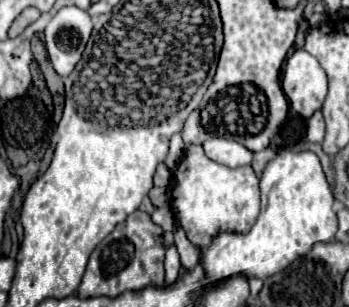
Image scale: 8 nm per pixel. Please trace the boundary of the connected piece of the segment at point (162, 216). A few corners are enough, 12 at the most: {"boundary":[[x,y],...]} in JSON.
{"boundary":[[156,208],[151,218],[164,232],[174,231],[171,208]]}

